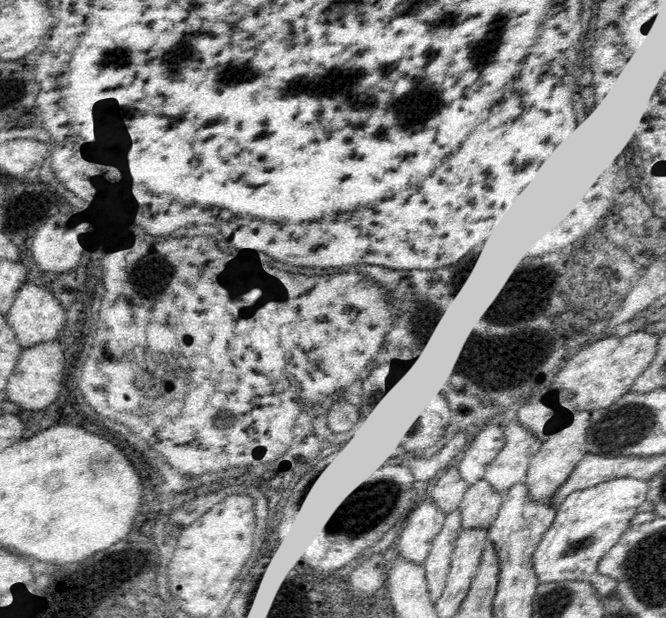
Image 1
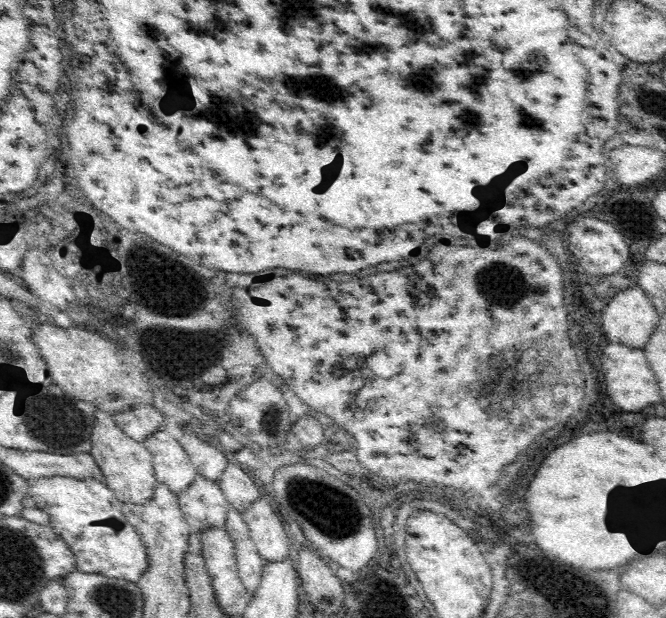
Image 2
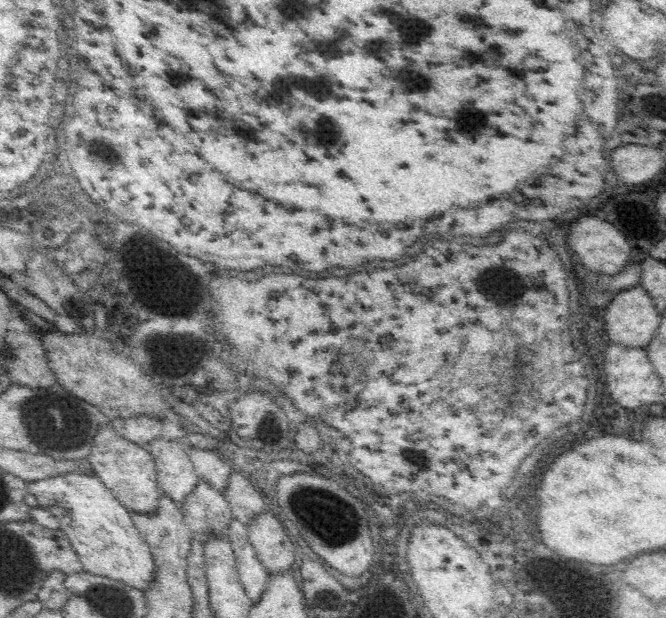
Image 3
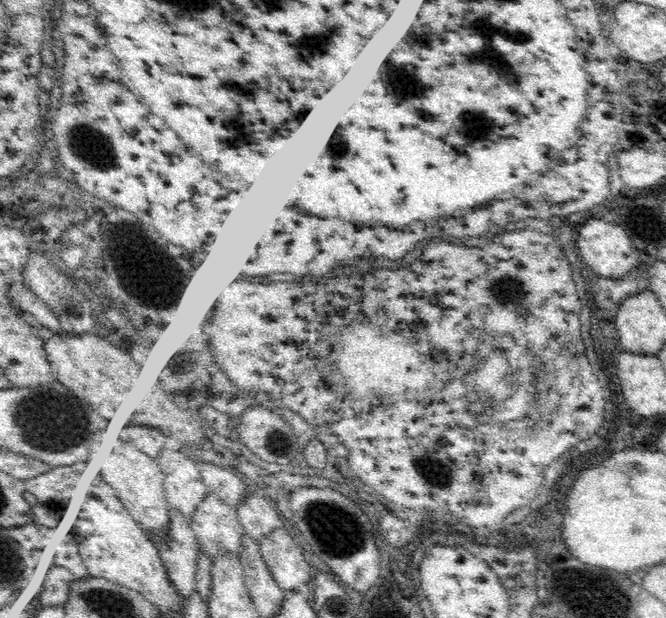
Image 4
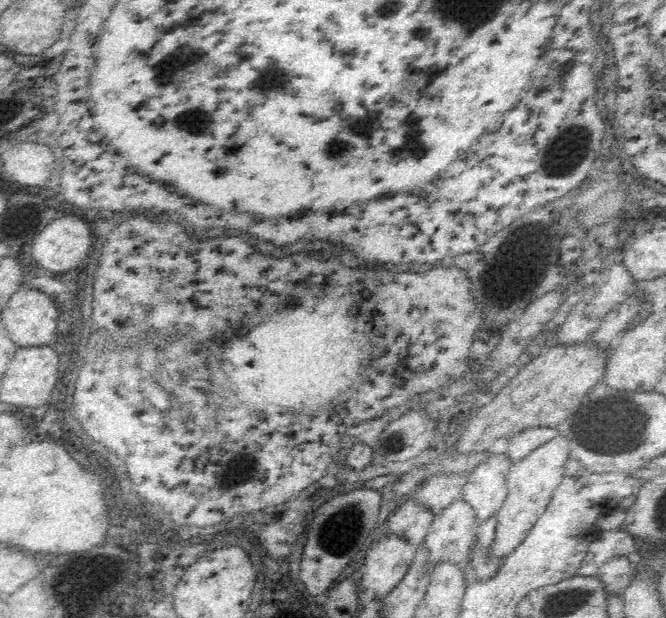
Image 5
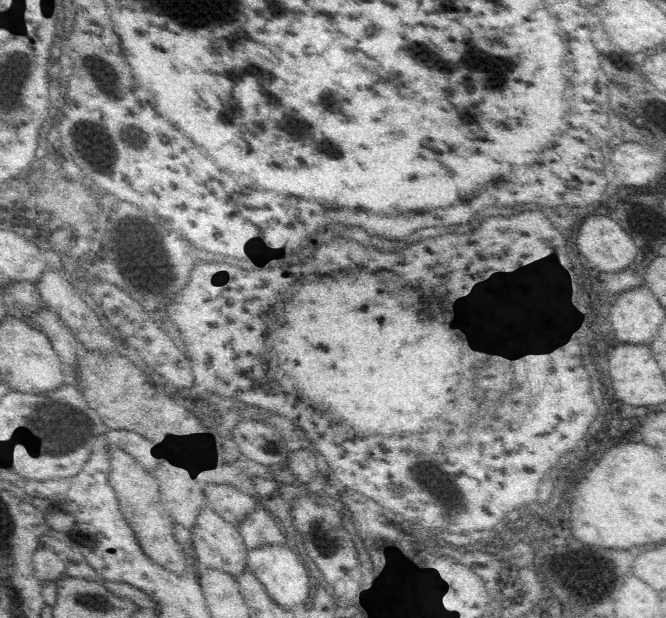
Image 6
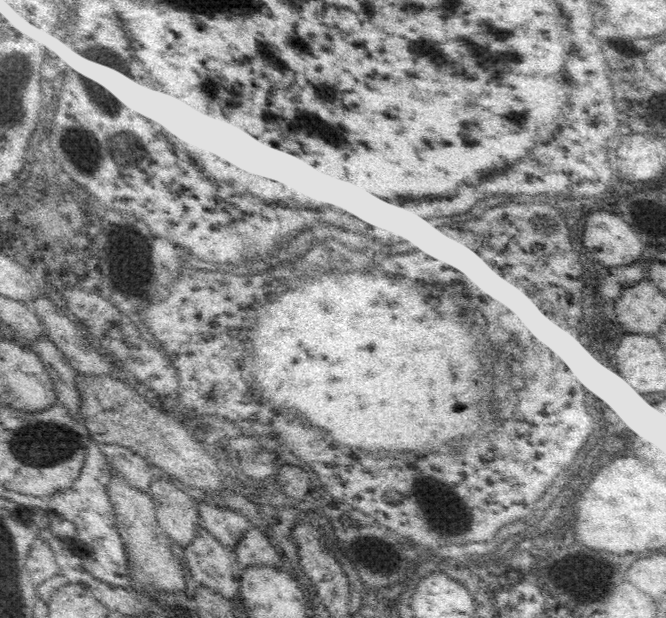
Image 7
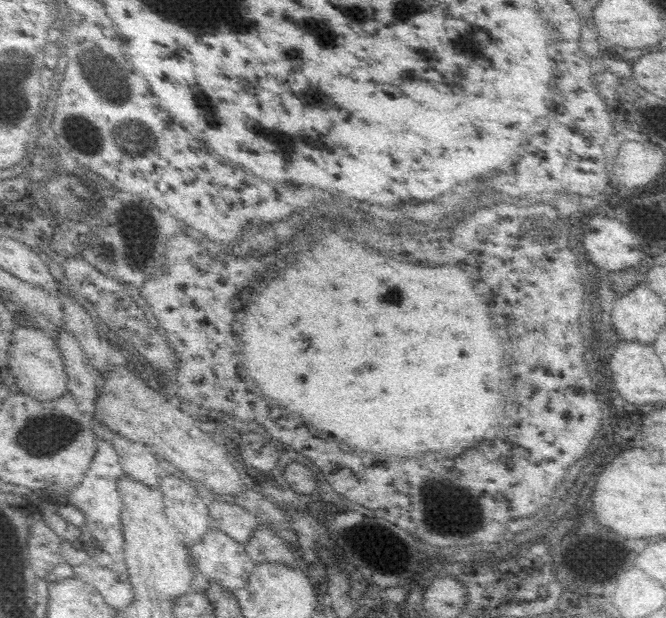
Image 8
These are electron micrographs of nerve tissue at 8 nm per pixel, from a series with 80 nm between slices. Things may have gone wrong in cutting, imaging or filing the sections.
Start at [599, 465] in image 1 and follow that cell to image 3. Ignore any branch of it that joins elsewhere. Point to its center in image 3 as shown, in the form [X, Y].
[30, 467]

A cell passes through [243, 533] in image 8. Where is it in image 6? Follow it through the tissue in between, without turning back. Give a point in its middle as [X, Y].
[231, 504]

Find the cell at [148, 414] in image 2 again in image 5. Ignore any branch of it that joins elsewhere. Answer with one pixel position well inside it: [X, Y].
[519, 446]

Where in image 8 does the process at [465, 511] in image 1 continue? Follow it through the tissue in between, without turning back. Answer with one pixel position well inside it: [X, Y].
[222, 561]

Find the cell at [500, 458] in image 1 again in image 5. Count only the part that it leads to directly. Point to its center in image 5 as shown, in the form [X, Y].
[485, 490]

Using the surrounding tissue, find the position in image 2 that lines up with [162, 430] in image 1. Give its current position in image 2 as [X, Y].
[499, 432]

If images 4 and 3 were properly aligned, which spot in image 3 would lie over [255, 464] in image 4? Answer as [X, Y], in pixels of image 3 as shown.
[247, 459]

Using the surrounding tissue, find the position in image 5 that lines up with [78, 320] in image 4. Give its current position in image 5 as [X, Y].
[582, 323]

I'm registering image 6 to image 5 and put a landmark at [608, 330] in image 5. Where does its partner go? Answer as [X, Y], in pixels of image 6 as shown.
[57, 330]

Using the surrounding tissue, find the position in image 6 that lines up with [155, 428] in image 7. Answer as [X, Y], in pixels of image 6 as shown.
[163, 415]

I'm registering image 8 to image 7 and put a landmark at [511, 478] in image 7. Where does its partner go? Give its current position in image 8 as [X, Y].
[517, 469]

